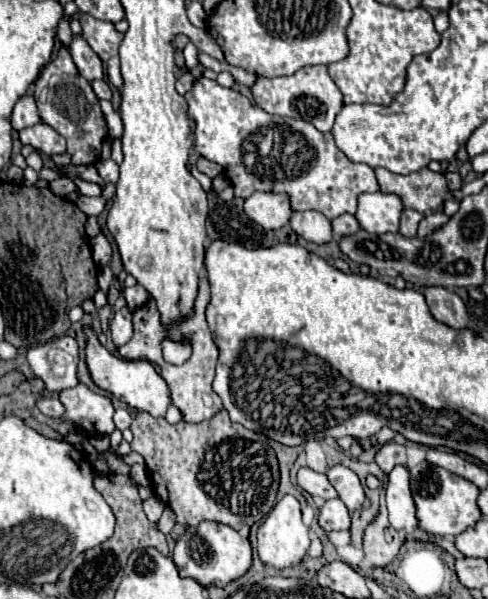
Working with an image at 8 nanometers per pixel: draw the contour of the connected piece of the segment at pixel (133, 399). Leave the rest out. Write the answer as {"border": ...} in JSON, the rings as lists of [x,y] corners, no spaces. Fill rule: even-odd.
{"border":[[[86,324],[82,330],[84,330],[84,338],[86,338],[86,366],[88,366],[88,372],[94,380],[94,384],[100,390],[116,396],[120,402],[126,402],[134,410],[148,412],[150,416],[156,416],[156,418],[164,416],[166,408],[170,406],[170,392],[168,392],[166,382],[162,382],[162,378],[154,370],[154,366],[146,360],[132,362],[132,360],[124,360],[124,358],[108,352],[98,342],[98,336],[90,324]]]}

